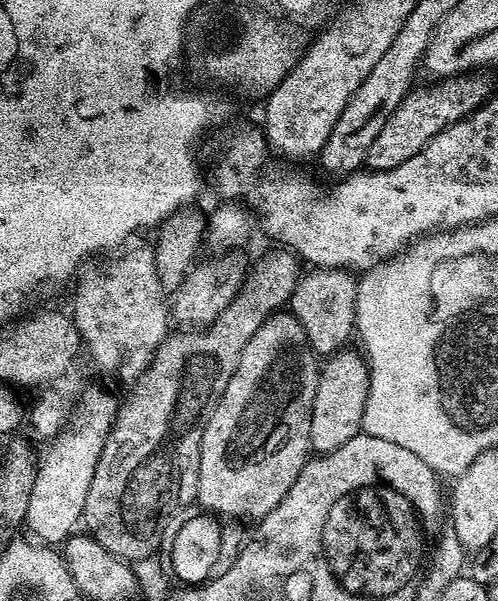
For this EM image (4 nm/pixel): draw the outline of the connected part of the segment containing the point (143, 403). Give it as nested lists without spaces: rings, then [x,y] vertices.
[[[280,250],[284,252],[268,252],[256,265],[254,263],[250,268],[250,275],[245,279],[233,301],[230,302],[229,308],[218,314],[218,318],[214,318],[211,325],[203,330],[176,330],[164,337],[163,342],[158,346],[158,350],[152,356],[148,369],[142,373],[139,380],[131,385],[132,393],[128,398],[123,400],[119,405],[116,420],[112,424],[110,434],[106,438],[106,442],[102,446],[102,454],[96,463],[94,470],[94,478],[90,482],[90,490],[86,494],[86,506],[84,507],[84,515],[82,524],[87,535],[93,536],[97,542],[105,548],[107,552],[113,552],[125,562],[147,561],[148,556],[156,547],[161,547],[163,538],[163,527],[166,522],[174,514],[178,514],[180,509],[191,505],[196,500],[196,487],[198,486],[198,474],[200,473],[200,443],[202,442],[202,434],[206,422],[210,418],[210,414],[214,410],[214,406],[222,398],[222,390],[226,390],[226,382],[230,382],[230,378],[234,374],[234,370],[238,370],[238,358],[242,358],[242,350],[246,350],[246,342],[250,342],[250,338],[254,338],[254,330],[258,330],[258,326],[262,326],[262,322],[266,322],[266,318],[271,316],[273,312],[283,309],[285,305],[291,301],[292,291],[296,289],[296,282],[302,272],[302,264],[299,259],[291,251]]]

